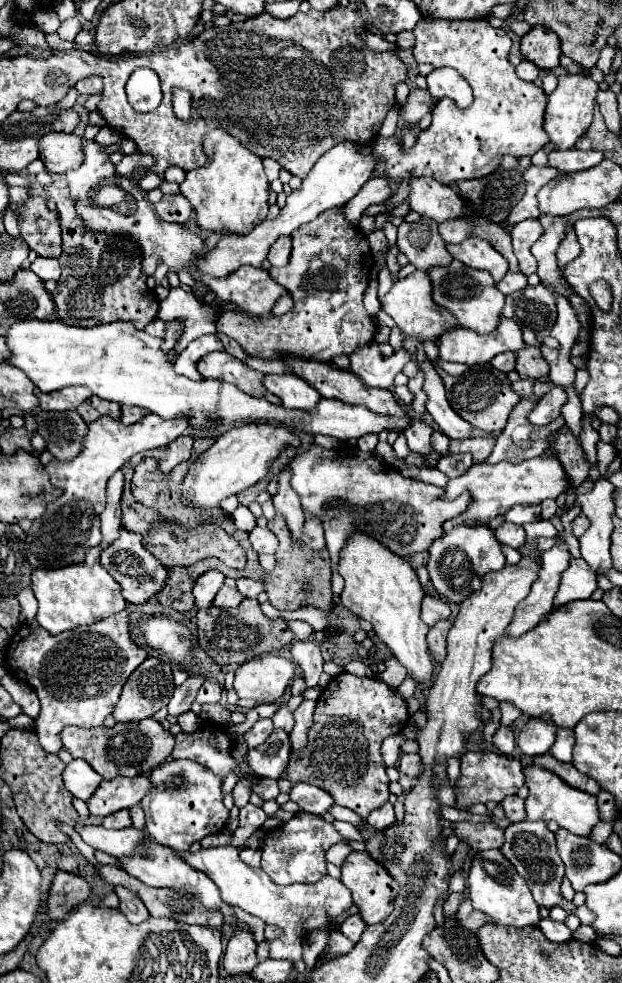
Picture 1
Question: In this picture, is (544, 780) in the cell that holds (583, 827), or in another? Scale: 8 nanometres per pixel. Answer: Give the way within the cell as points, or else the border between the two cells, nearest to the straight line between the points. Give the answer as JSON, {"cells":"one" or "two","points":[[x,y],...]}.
{"cells":"one","points":[[552,790]]}

